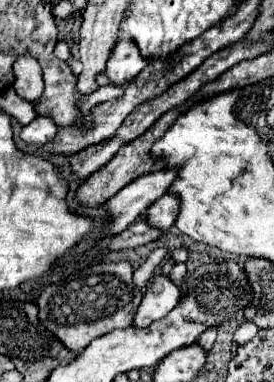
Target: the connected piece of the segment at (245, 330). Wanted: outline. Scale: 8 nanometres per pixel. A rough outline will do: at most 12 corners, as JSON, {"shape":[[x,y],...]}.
{"shape":[[246,321],[236,329],[234,337],[238,343],[250,341],[258,327]]}

